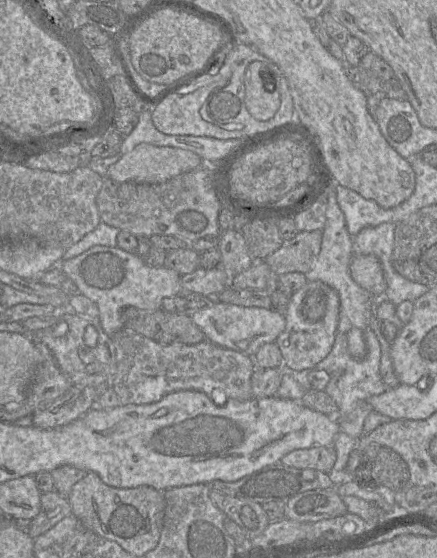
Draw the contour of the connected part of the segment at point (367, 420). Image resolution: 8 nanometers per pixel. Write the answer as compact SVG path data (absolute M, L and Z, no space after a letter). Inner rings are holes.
M367 327L363 330L364 340L367 345L367 355L362 360L356 360L348 352L347 333L337 330L335 342L331 352L316 365L316 369L324 370L330 375L330 381L325 387L328 395L337 404L340 415L340 432L336 436L333 446L336 450L336 462L331 473L328 473L336 488L344 480L351 479L347 476L346 466L349 455L356 445L356 441L362 436L374 431L380 425L389 423L392 418L373 411L367 399L384 393L387 390L380 374L381 346L374 331Z

